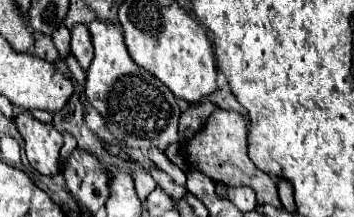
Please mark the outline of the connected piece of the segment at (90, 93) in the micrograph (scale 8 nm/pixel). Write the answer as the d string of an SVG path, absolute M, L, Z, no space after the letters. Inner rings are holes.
M92 21L88 25L88 31L94 43L94 59L90 63L84 93L88 103L96 107L104 117L106 127L120 141L142 151L150 147L164 151L170 143L176 143L180 107L170 89L132 61L124 45L122 31L116 25L108 21Z

